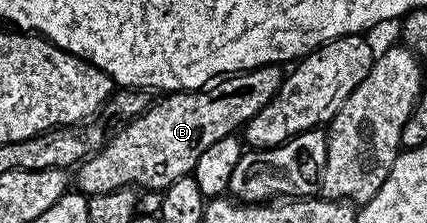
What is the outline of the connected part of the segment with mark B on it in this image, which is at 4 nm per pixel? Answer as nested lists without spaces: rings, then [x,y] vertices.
[[[279,64],[264,65],[260,69],[250,69],[246,73],[233,73],[215,83],[209,84],[203,89],[195,91],[172,91],[160,102],[149,104],[148,110],[138,119],[134,119],[126,127],[122,127],[117,133],[112,134],[98,152],[91,157],[85,157],[74,169],[74,185],[79,192],[85,195],[102,195],[110,191],[139,187],[145,189],[168,188],[170,183],[189,176],[192,169],[198,163],[198,155],[206,151],[206,147],[218,143],[218,139],[226,139],[237,131],[243,130],[270,99],[282,87],[286,73]]]

